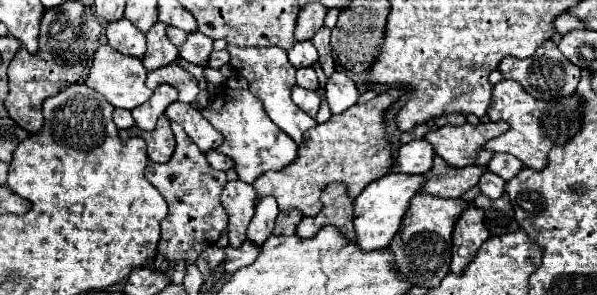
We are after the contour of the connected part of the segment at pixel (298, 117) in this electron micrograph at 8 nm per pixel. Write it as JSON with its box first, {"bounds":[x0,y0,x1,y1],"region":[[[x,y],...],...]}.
{"bounds":[228,44,316,146],"region":[[[228,44],[228,52],[230,52],[230,66],[248,80],[250,92],[262,100],[266,114],[270,116],[270,120],[282,128],[298,146],[304,140],[304,132],[316,126],[316,120],[312,116],[308,116],[304,110],[300,110],[292,98],[290,92],[296,86],[296,68],[288,62],[288,54],[282,48],[240,48],[240,46],[232,46]]]}

